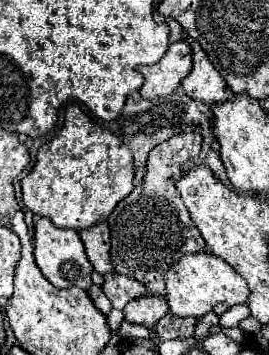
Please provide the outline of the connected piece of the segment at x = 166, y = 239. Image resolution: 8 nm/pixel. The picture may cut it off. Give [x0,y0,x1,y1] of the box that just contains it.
[108,133,206,295]

